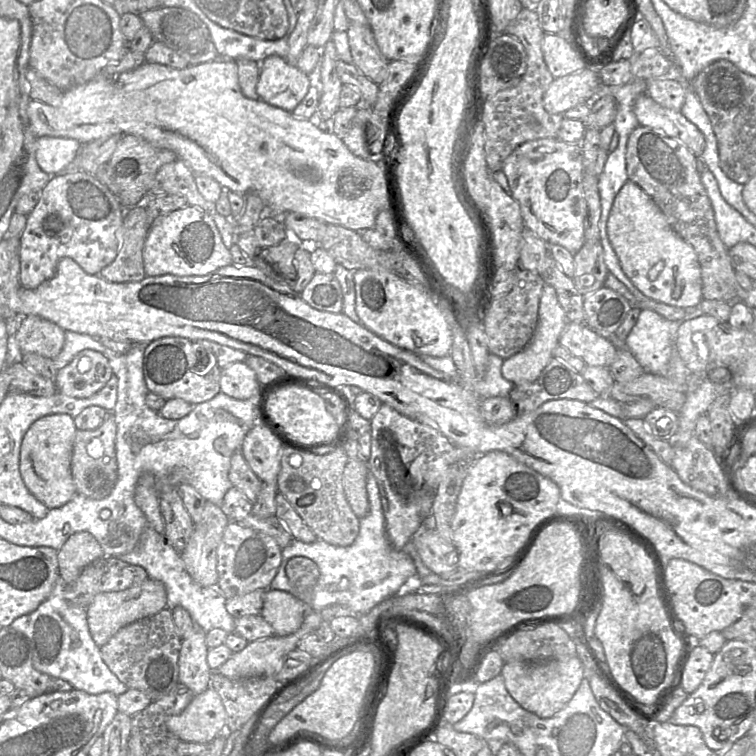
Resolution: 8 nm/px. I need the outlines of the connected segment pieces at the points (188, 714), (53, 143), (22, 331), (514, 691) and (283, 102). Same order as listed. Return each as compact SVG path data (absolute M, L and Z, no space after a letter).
M210 686L205 692L195 695L181 714L170 716L167 726L181 741L212 742L225 732L227 719L228 715L219 693Z
M42 136L36 139L36 160L45 173L54 176L69 170L83 144L76 139Z
M25 315L19 319L15 340L21 354L37 353L53 359L64 345L65 331L45 318Z
M574 656L567 660L506 662L501 675L508 692L523 708L541 718L549 718L563 709L571 700L584 678L584 670L579 657Z
M272 55L261 64L257 94L264 102L293 112L306 96L314 75L299 70L294 62Z

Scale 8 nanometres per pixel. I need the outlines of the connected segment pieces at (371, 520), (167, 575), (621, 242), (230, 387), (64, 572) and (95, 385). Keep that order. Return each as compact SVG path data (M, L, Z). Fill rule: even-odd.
M369 470L366 489L369 513L364 518L359 518L360 529L355 541L349 546L341 547L321 539L305 543L293 538L282 550L281 564L270 587L287 590L294 595L296 584L289 576L287 566L293 557L302 556L312 559L319 568L319 579L314 587L311 610L321 611L325 607L341 605L347 607L352 615L364 615L385 599L402 592L407 579L417 574L415 563L407 552L395 549L387 537L382 496L377 479ZM342 578L349 581L347 589L333 592L328 590L330 584L338 584Z
M147 526L142 532L137 546L128 554L120 557L124 562L144 568L148 577L162 582L167 593L167 608L181 606L186 609L194 623L206 633L215 628L222 628L228 633L236 633L235 619L226 608L227 598L218 585L203 587L196 583L186 570L179 552L167 541L164 534L158 533L153 527Z
M630 179L614 200L607 232L623 272L645 296L681 308L702 301L701 268L694 248L675 232L654 200Z
M235 362L221 369L220 391L241 400L253 399L259 382L255 372L244 362Z
M89 532L74 533L58 550L59 575L66 584L72 584L86 566L103 557L101 545Z
M84 349L64 368L57 370L54 383L58 392L72 398L89 398L102 389L113 372L100 352Z

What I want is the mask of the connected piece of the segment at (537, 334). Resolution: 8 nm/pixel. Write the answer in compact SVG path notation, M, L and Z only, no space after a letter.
M545 283L540 297L538 322L534 334L522 351L504 360L502 364L503 377L513 384L536 381L553 358L553 351L559 344L559 337L567 322L568 320L558 301L555 289Z

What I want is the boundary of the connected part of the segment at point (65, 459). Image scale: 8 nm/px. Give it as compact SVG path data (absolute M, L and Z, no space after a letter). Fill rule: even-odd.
M50 414L31 424L20 448L20 474L29 492L49 510L61 507L76 494L71 457L77 428L68 414Z

